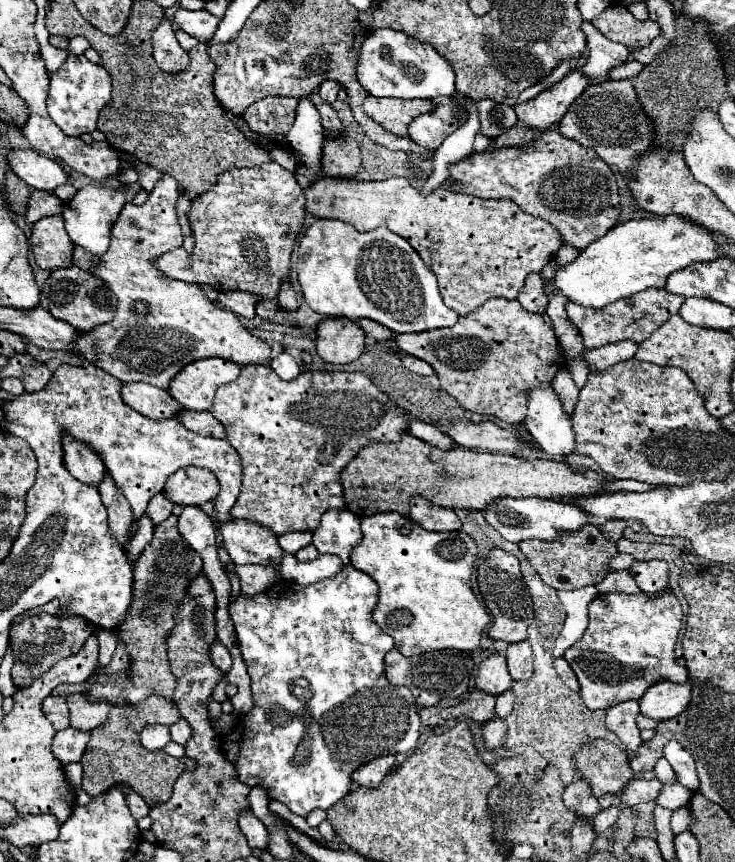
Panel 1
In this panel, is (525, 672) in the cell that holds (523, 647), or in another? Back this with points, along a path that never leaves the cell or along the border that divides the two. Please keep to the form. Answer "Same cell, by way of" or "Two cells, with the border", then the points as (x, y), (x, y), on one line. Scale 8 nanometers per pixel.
Same cell, by way of (519, 660)

